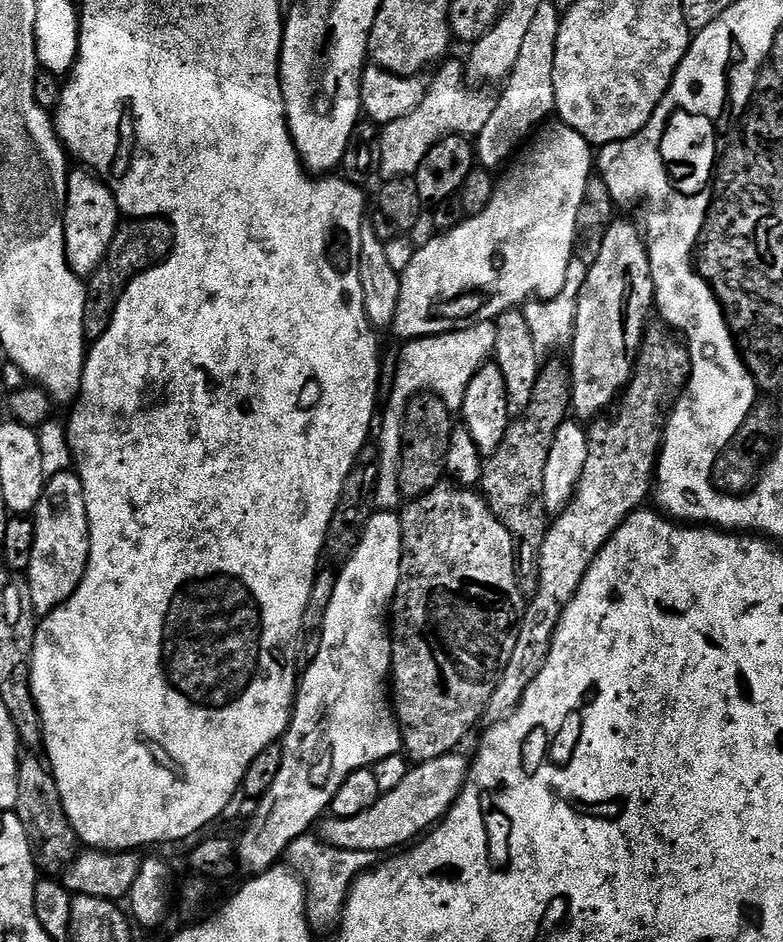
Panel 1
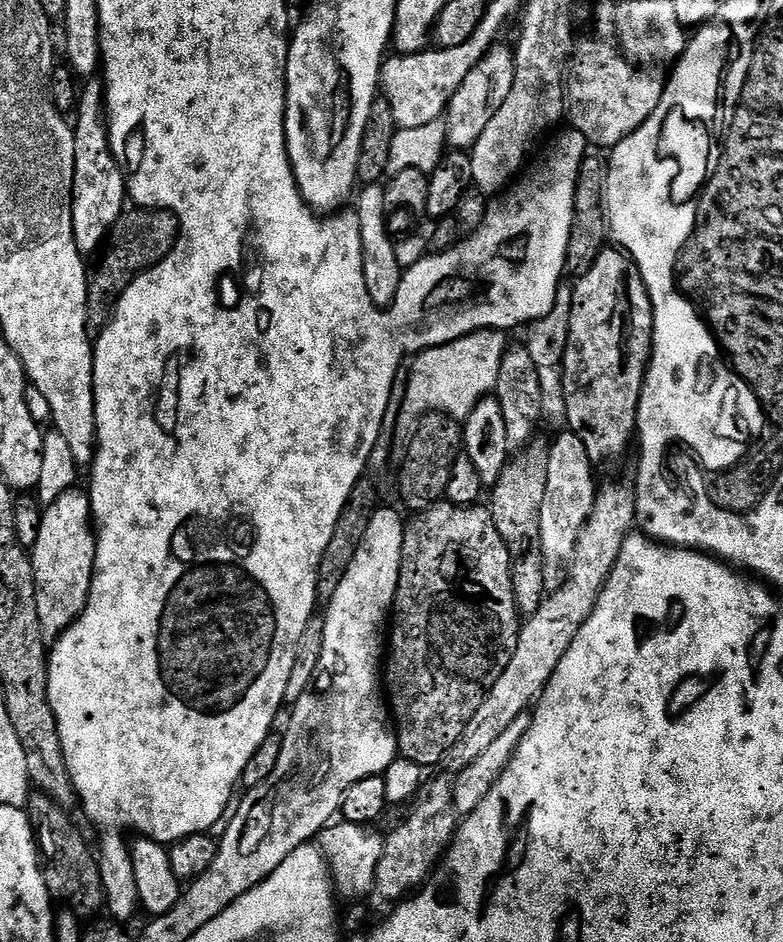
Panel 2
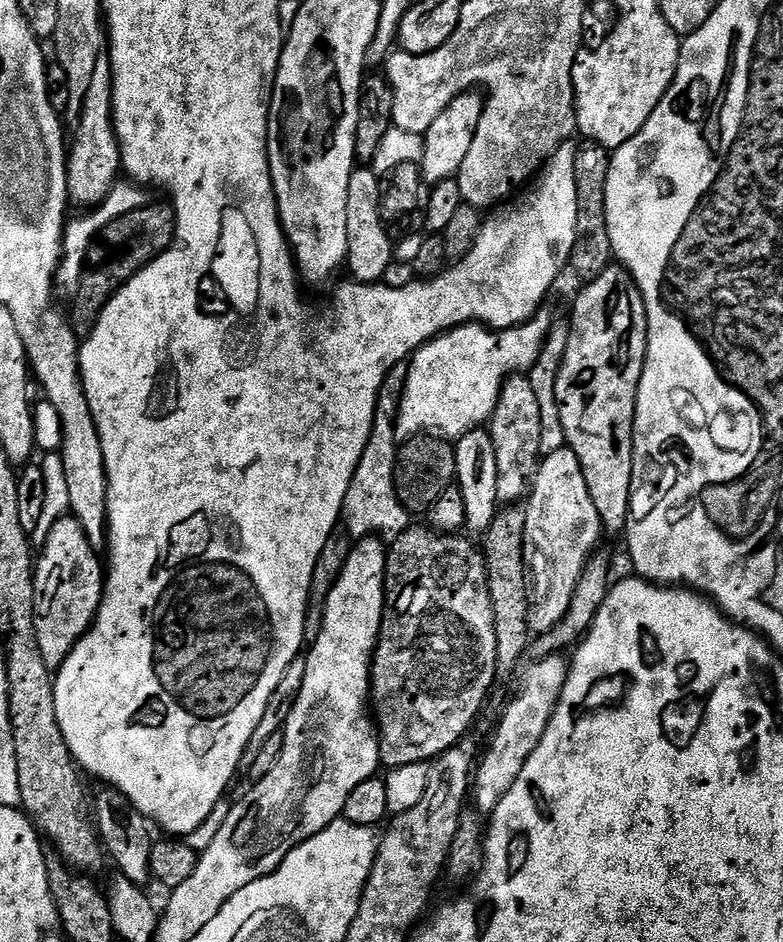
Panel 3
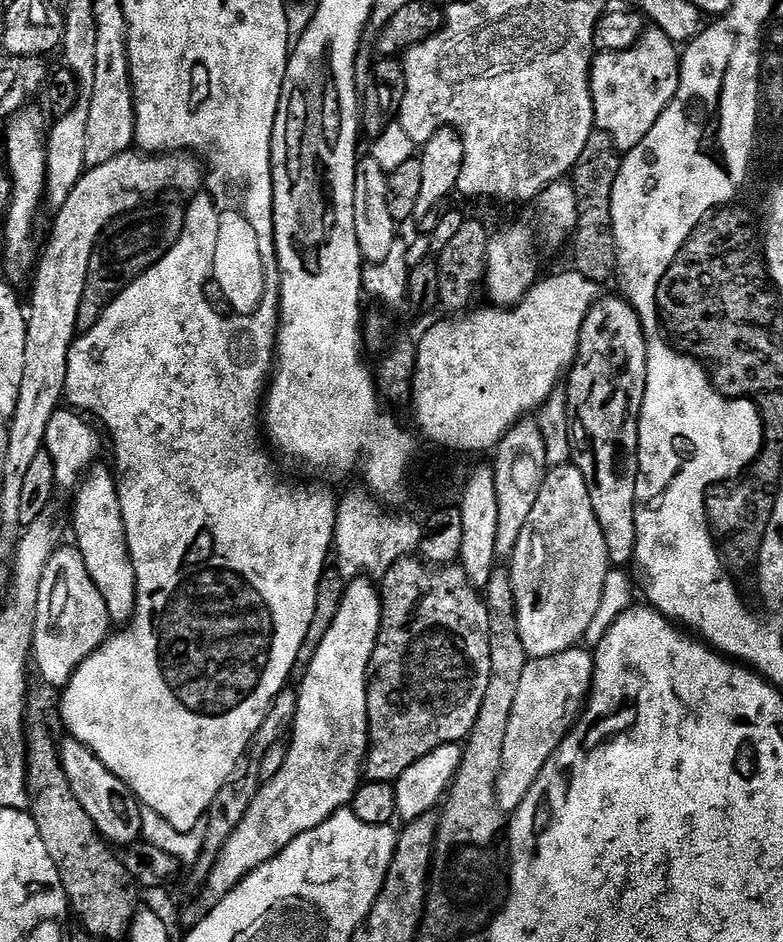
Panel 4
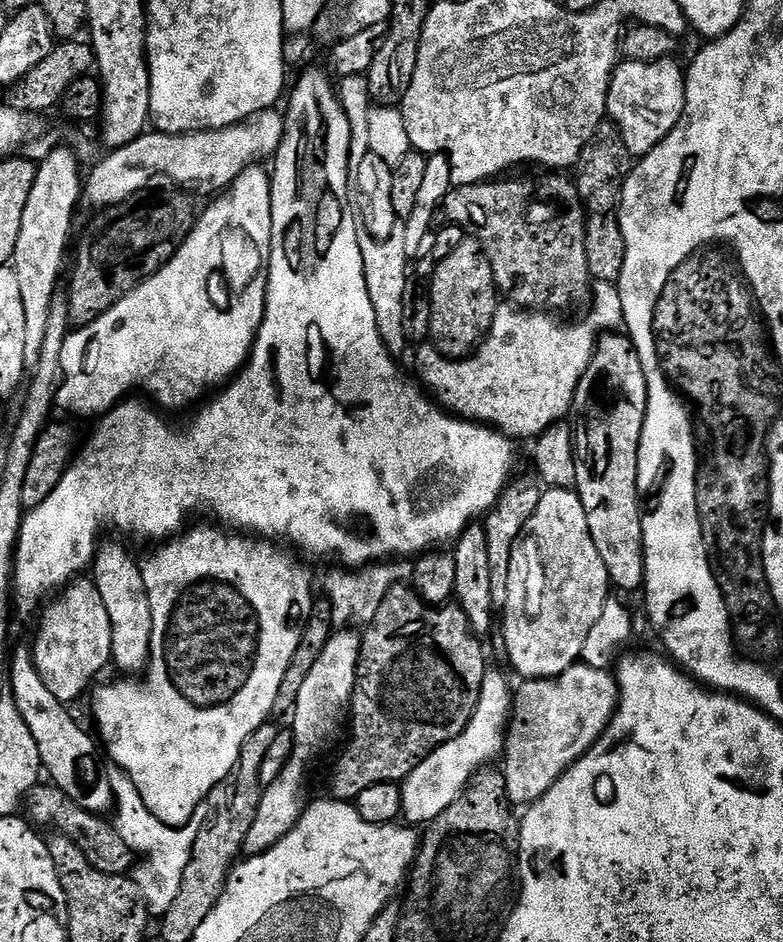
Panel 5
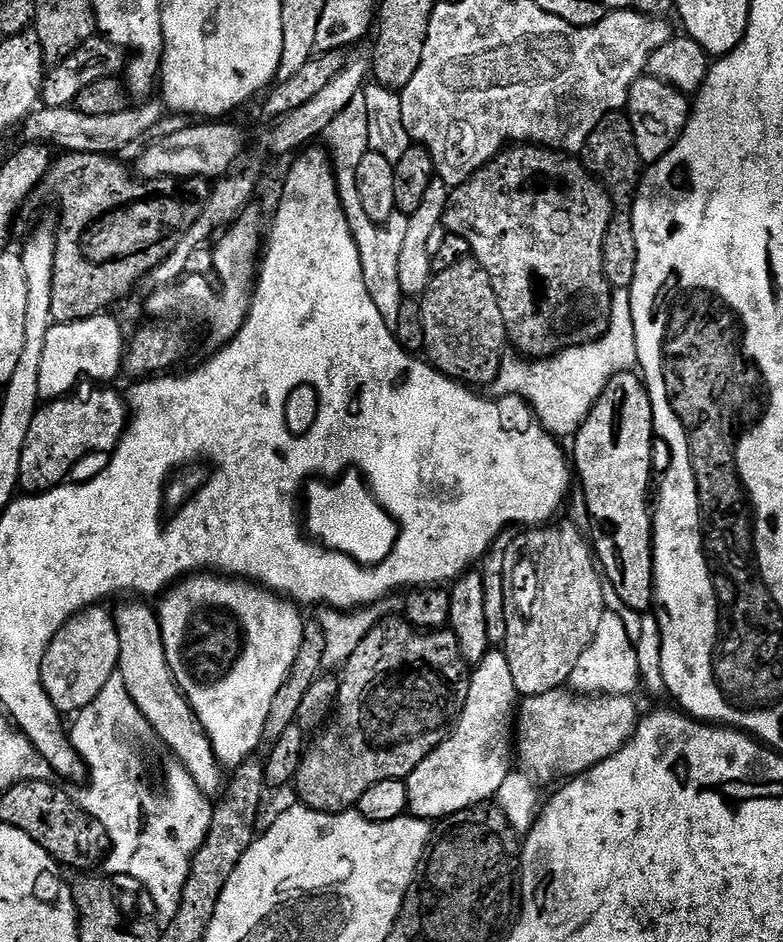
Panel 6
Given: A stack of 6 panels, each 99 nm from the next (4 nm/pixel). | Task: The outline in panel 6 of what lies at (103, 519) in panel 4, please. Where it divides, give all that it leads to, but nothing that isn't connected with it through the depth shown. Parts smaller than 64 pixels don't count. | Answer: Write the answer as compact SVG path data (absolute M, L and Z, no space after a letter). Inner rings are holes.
M136 603L140 604L124 604L114 612L120 651L118 675L122 682L126 682L126 691L130 698L134 698L134 706L138 706L142 718L146 718L151 726L155 739L160 739L176 755L173 757L188 771L190 778L194 778L198 790L202 790L209 798L219 797L226 784L225 769L214 754L202 722L182 694L170 662L166 662L166 646L162 642L159 615L153 605L152 608L148 605L151 603Z

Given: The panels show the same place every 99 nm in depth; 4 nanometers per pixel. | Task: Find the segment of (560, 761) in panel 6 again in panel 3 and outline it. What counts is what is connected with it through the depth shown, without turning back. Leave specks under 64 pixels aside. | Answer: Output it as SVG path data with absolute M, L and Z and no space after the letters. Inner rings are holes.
M553 654L535 662L537 664L529 670L528 677L524 680L524 689L516 701L505 710L504 717L496 728L492 749L485 756L483 753L482 763L474 774L474 804L476 800L481 813L491 814L498 806L498 802L502 802L504 795L514 786L516 779L522 774L522 768L542 742L546 726L566 686L570 664L563 655Z

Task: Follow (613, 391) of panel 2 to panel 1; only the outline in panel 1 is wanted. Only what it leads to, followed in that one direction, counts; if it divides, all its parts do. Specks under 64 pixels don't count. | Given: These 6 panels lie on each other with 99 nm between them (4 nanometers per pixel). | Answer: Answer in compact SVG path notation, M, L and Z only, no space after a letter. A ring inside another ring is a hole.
M613 219L610 230L606 230L602 251L598 253L596 261L588 265L586 282L577 298L576 325L570 345L571 411L575 415L577 412L581 416L581 421L592 422L603 417L619 401L624 389L632 380L632 371L636 368L636 355L640 352L640 344L649 327L648 315L653 315L655 298L656 287L652 281L648 246L641 229L637 225L635 228L628 220Z

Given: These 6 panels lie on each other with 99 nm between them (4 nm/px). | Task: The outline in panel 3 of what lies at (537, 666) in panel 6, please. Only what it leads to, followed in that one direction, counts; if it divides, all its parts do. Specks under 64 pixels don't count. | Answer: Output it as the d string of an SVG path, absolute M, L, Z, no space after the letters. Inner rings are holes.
M565 446L541 459L524 513L524 562L530 577L528 621L533 634L543 634L554 630L566 618L584 567L602 537L598 510L594 510L590 490L586 490L586 474L582 474L582 466L571 448Z

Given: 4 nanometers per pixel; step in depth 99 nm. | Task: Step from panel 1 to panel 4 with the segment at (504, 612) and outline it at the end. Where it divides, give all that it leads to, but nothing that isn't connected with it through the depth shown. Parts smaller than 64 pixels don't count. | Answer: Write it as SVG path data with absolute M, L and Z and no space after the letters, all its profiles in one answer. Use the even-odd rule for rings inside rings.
M409 558L395 562L383 579L379 581L380 629L374 646L374 654L368 667L368 754L362 769L368 780L383 784L399 780L400 775L414 762L426 758L435 748L447 744L460 744L467 741L478 710L482 710L482 698L486 698L486 686L490 686L490 614L485 597L472 587L463 568L459 566L425 566L419 559Z

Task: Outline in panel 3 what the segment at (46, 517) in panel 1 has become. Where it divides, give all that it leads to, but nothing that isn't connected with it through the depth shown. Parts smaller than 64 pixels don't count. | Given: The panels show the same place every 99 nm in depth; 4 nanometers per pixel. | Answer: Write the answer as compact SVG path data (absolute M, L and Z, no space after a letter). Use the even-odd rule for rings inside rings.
M69 514L63 516L50 530L46 542L39 549L38 559L34 564L36 578L36 617L34 618L34 630L38 634L38 650L42 650L42 662L53 670L58 670L62 662L74 650L74 646L92 627L96 621L96 615L100 609L100 603L104 597L104 581L106 568L98 557L97 549L86 538L86 530L76 521L75 516Z

